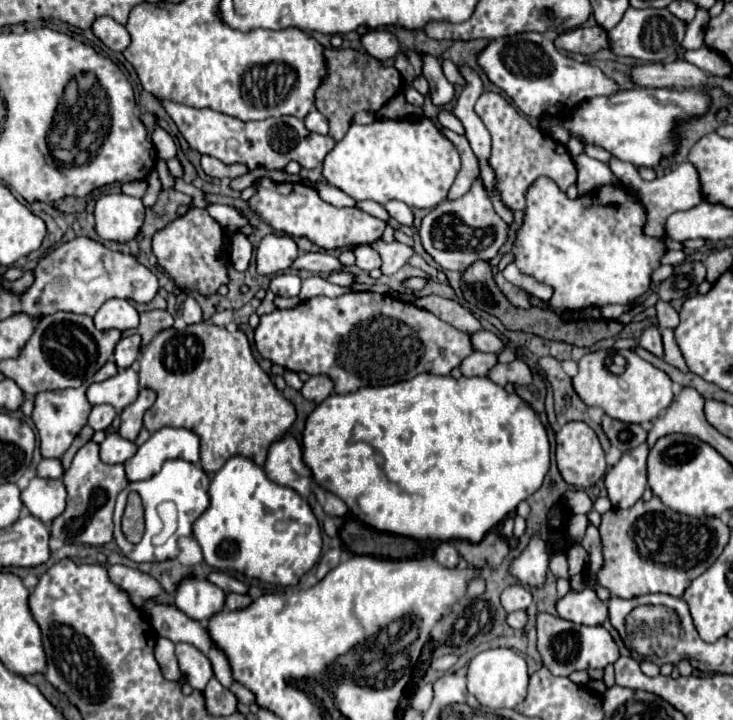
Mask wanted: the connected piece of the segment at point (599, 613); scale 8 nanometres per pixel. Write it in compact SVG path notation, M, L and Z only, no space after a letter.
M590 587L580 593L568 591L568 595L560 599L556 607L562 619L580 625L602 625L608 619L606 603L600 601Z

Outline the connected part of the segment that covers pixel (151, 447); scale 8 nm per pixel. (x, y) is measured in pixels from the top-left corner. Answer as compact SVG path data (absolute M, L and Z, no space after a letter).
M164 427L156 431L138 453L124 463L130 481L146 481L160 471L164 461L184 459L190 463L200 461L200 439L188 429Z

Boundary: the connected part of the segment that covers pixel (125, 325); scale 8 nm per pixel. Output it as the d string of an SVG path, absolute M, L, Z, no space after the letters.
M110 299L106 301L98 313L94 315L96 329L134 329L138 325L138 311L126 299Z

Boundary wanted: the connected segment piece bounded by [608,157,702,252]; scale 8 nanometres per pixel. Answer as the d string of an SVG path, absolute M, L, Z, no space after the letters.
M616 157L610 159L608 167L612 169L612 173L614 173L626 187L634 189L634 191L640 195L642 203L646 205L647 223L644 227L644 233L651 237L664 238L666 252L668 250L683 251L682 243L674 241L666 235L665 222L666 217L668 217L672 211L692 209L692 207L696 207L698 203L702 203L702 191L700 191L700 181L698 181L698 171L696 171L696 167L694 167L690 161L684 161L684 163L676 165L672 171L668 171L666 175L656 177L654 181L644 181L644 179L640 179L638 169L636 169L632 163L620 161L620 159L616 159Z

